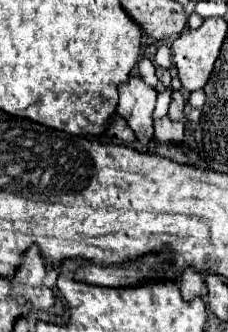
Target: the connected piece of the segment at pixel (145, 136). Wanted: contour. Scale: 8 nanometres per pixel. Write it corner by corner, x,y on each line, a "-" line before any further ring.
130,77
126,85
118,87
118,91
120,91
120,103
116,115
126,119
128,127
132,129
140,145
150,145
154,139
152,113
156,105
156,89
146,85
142,79

